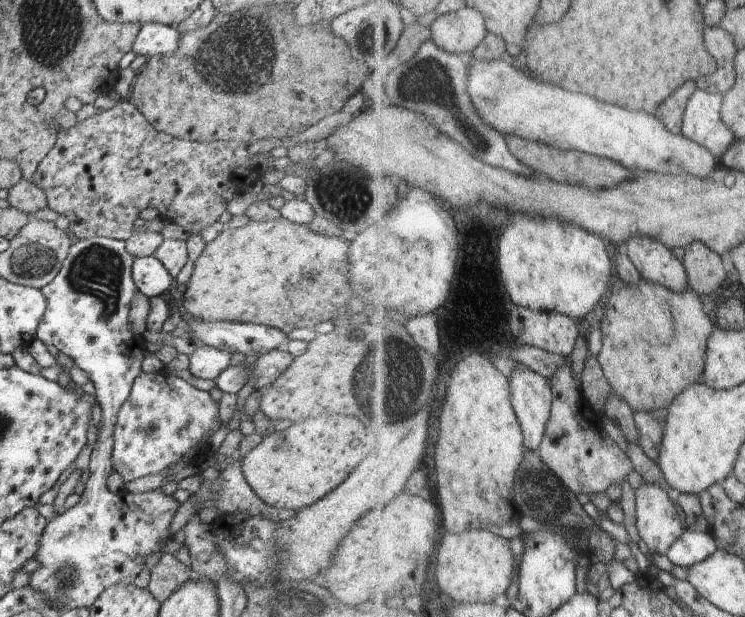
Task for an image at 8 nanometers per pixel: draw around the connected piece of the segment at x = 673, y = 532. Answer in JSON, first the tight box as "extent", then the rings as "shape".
{"extent":[638,482,687,554],"shape":[[[646,482],[638,490],[638,504],[641,538],[654,554],[667,554],[687,531],[675,498],[666,488]]]}

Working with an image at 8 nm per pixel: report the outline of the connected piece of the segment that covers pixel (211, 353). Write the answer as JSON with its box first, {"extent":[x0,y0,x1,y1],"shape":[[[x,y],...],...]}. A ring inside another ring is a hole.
{"extent":[188,345,231,380],"shape":[[[198,345],[189,358],[188,370],[198,378],[215,380],[231,365],[230,357],[231,354],[225,350],[218,350],[210,345]]]}

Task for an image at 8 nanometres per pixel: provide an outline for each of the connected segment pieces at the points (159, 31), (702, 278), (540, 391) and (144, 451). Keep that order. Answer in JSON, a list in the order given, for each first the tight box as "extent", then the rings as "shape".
[{"extent":[132,23,181,56],"shape":[[[146,23],[140,28],[132,51],[151,56],[172,56],[180,48],[181,33],[176,26],[162,23]]]},{"extent":[684,242,729,295],"shape":[[[696,242],[687,248],[684,261],[690,272],[691,286],[700,295],[712,294],[716,288],[727,286],[729,279],[724,258],[707,242]]]},{"extent":[512,368,554,451],"shape":[[[512,368],[514,406],[525,430],[526,444],[530,450],[539,451],[554,416],[552,379],[532,369]]]},{"extent":[112,370,219,483],"shape":[[[166,370],[142,372],[120,407],[114,425],[112,468],[125,483],[154,476],[182,462],[186,453],[196,449],[219,419],[219,404],[208,391],[191,386],[186,380]]]}]

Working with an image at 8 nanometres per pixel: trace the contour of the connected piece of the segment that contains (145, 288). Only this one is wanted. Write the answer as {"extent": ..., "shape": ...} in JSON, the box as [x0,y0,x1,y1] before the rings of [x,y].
{"extent":[132,256,174,298],"shape":[[[155,256],[134,259],[132,278],[137,289],[149,298],[164,296],[174,279]]]}

